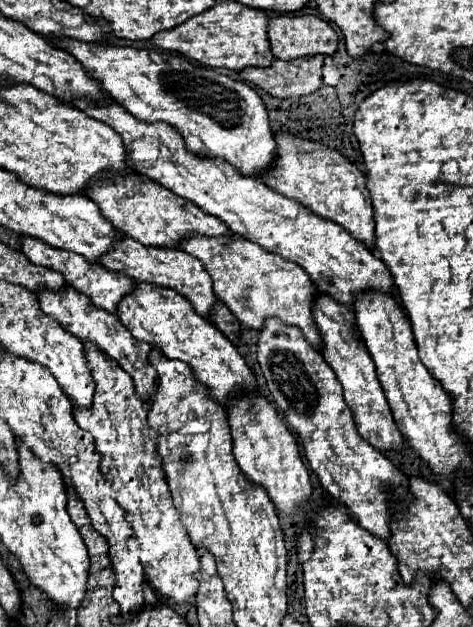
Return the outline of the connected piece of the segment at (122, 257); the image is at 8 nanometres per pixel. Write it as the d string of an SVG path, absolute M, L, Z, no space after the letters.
M125 237L111 253L103 255L99 263L103 267L111 269L113 273L125 273L135 283L151 283L151 285L169 287L169 289L181 293L195 307L195 311L205 319L211 317L211 309L217 303L217 297L211 287L213 281L211 281L209 273L203 269L203 263L199 259L191 257L189 253L185 253L183 249L147 247L139 241L133 241L131 237Z

